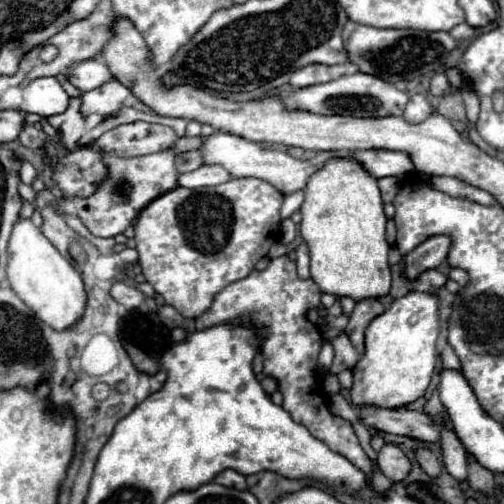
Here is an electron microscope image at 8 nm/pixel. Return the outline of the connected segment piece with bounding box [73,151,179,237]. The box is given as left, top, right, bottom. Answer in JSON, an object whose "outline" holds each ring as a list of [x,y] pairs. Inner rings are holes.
{"outline":[[[159,151],[145,157],[131,157],[121,159],[105,153],[105,163],[109,167],[107,179],[99,185],[97,193],[87,199],[73,199],[77,213],[85,227],[97,237],[115,237],[131,225],[141,209],[145,209],[155,197],[175,189],[177,185],[177,171],[175,171],[175,155],[173,151]]]}

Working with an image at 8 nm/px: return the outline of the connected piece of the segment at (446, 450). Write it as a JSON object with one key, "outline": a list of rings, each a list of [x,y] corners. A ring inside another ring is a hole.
{"outline":[[[439,423],[439,429],[441,429],[439,443],[441,443],[441,455],[443,455],[445,469],[455,479],[463,481],[467,477],[467,451],[463,449],[463,445],[457,439],[457,435],[453,433],[453,429],[445,427],[443,423]]]}

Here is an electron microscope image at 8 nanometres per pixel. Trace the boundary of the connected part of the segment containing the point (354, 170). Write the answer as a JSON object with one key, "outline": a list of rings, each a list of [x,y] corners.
{"outline":[[[331,157],[319,171],[315,171],[305,185],[305,201],[301,205],[303,221],[299,225],[311,253],[311,279],[323,293],[339,297],[353,297],[355,301],[387,295],[391,289],[391,269],[387,263],[389,243],[385,239],[385,211],[377,179],[353,157]]]}

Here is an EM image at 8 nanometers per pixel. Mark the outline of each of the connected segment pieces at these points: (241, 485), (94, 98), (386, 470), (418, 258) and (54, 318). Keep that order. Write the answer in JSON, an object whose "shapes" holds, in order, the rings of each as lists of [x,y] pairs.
{"shapes":[[[[225,469],[225,471],[221,471],[217,477],[215,477],[215,481],[219,483],[219,485],[225,485],[225,487],[235,487],[235,489],[247,489],[247,483],[245,483],[245,475],[241,475],[241,473],[237,473],[237,471],[233,471],[233,469]]],[[[111,79],[107,81],[107,85],[101,85],[99,89],[83,93],[81,113],[83,115],[89,115],[89,113],[115,115],[129,95],[131,95],[131,89],[127,85],[123,85],[117,79]]],[[[393,443],[383,445],[383,449],[379,451],[377,461],[379,461],[379,469],[383,471],[383,475],[393,483],[403,481],[411,471],[409,457]]],[[[441,235],[441,237],[431,237],[425,243],[421,243],[417,249],[413,249],[407,257],[405,257],[405,275],[409,279],[415,279],[419,273],[427,271],[427,269],[435,269],[439,267],[451,249],[451,237]]],[[[19,219],[13,227],[7,255],[7,281],[11,289],[45,325],[55,331],[65,331],[83,317],[87,307],[83,279],[75,267],[45,239],[41,229],[37,229],[31,221]]]]}

